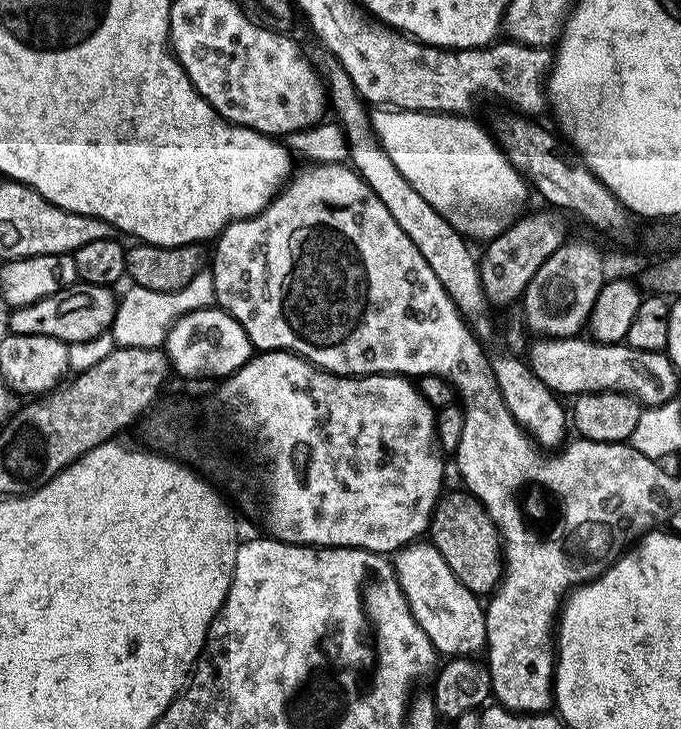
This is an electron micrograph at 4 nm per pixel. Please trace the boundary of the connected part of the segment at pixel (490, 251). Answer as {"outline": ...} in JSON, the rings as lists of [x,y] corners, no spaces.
{"outline":[[[556,210],[544,211],[548,212],[529,211],[521,215],[504,233],[489,241],[484,256],[482,252],[479,257],[484,293],[493,305],[508,306],[519,301],[528,289],[528,283],[534,278],[534,274],[538,274],[542,262],[546,262],[546,258],[550,258],[550,254],[554,254],[554,250],[558,250],[569,239],[568,224],[563,220],[565,217]]]}

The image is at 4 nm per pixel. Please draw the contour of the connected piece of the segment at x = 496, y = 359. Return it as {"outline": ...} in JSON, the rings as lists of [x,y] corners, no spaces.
{"outline":[[[508,350],[503,351],[489,351],[488,361],[510,414],[538,444],[548,448],[563,445],[566,440],[564,431],[567,428],[569,430],[570,420],[567,415],[564,417],[564,408],[560,405],[561,397],[548,388],[546,382],[539,380],[519,355]]]}

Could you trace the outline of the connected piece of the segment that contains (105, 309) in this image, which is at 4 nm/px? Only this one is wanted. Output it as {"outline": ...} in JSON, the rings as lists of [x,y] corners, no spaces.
{"outline":[[[77,283],[33,304],[12,308],[9,311],[7,331],[13,336],[42,334],[58,338],[69,346],[93,340],[105,335],[111,329],[118,303],[117,297],[115,295],[112,297],[112,292],[113,289],[108,286]]]}

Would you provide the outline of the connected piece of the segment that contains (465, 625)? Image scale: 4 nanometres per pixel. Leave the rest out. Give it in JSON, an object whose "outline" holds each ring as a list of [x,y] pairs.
{"outline":[[[431,542],[405,544],[395,553],[394,567],[406,602],[426,638],[444,658],[472,658],[485,651],[486,608],[481,597],[468,589],[446,566],[446,558]]]}

